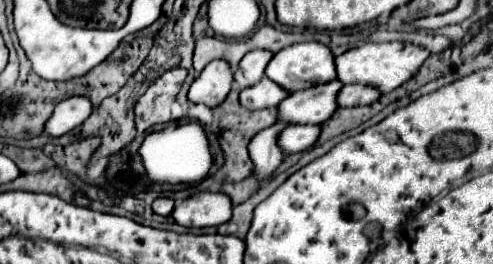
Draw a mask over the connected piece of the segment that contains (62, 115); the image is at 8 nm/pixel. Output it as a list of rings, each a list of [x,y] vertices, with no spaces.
[[[72,97],[64,99],[56,105],[52,117],[44,125],[44,133],[48,137],[60,137],[70,133],[74,127],[82,125],[86,117],[92,113],[92,105],[84,97]]]

